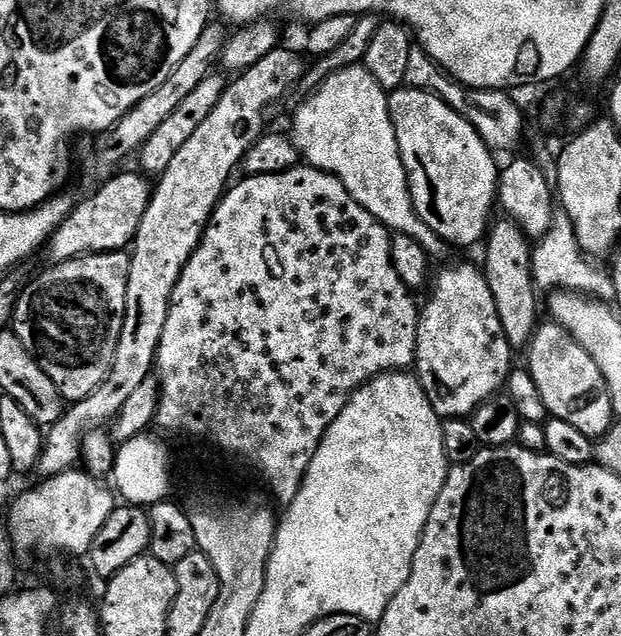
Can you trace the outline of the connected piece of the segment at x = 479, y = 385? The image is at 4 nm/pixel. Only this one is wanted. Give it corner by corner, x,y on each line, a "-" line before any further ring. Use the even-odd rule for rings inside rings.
455,263
445,268
436,279
434,276
429,287
431,296
419,312
413,371
429,397
429,405
433,405
442,420
470,417
485,400
496,398
504,390
507,376
513,370
513,348
505,337
505,329
501,329
486,274
476,264
475,267
471,263

